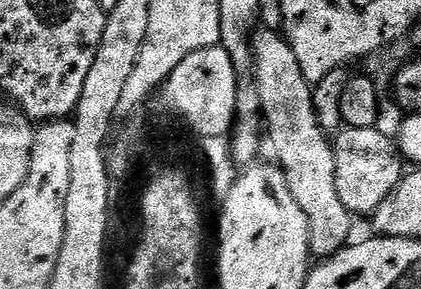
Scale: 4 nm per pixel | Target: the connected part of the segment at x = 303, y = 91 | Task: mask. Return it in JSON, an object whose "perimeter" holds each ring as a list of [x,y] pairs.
{"perimeter":[[[260,29],[252,34],[253,60],[267,141],[273,144],[276,164],[281,166],[291,195],[295,195],[295,203],[299,203],[303,215],[307,215],[310,254],[317,259],[333,257],[350,244],[355,221],[354,214],[343,207],[339,187],[335,185],[334,142],[315,115],[311,83],[303,75],[288,40],[278,30],[277,34],[273,29]]]}

